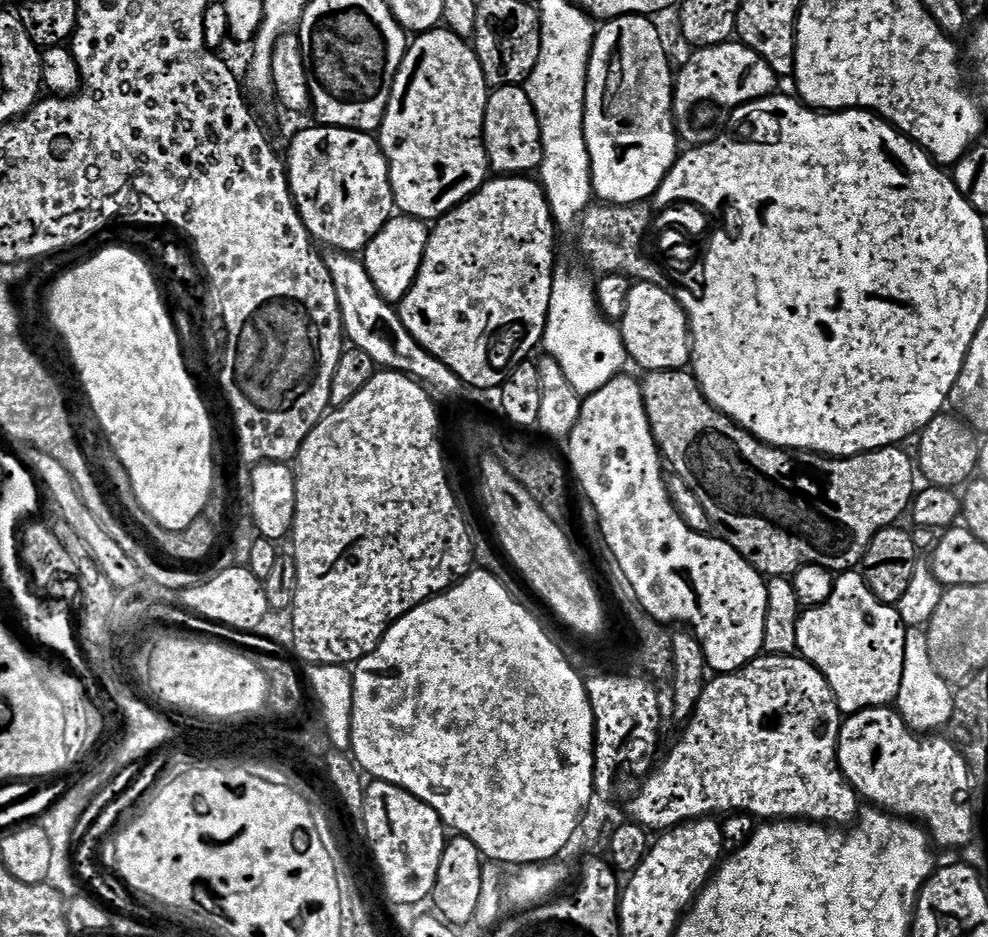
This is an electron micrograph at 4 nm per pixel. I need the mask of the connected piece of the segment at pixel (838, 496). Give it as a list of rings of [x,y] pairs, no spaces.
[[[677,370],[675,372],[649,372],[643,377],[644,405],[648,414],[648,421],[652,426],[652,433],[656,438],[663,459],[667,461],[675,475],[689,486],[690,490],[698,496],[698,500],[705,507],[711,523],[716,528],[724,528],[723,540],[738,554],[742,554],[765,578],[783,576],[791,578],[802,566],[817,564],[828,568],[833,574],[839,574],[852,569],[864,559],[871,540],[884,528],[891,528],[900,519],[905,519],[906,513],[912,507],[912,501],[918,491],[918,468],[913,457],[903,452],[903,447],[893,446],[890,448],[879,448],[873,452],[859,452],[856,456],[822,456],[818,452],[798,452],[790,448],[775,448],[772,444],[764,444],[758,437],[751,436],[741,424],[736,424],[726,414],[717,410],[704,396],[700,383],[688,370]]]

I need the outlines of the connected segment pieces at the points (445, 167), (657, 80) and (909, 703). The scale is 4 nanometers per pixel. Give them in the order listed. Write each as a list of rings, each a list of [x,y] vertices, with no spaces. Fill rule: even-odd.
[[[447,27],[434,28],[430,32],[421,32],[409,43],[408,52],[404,55],[402,66],[394,78],[394,86],[390,94],[390,102],[384,111],[384,121],[380,123],[378,139],[380,147],[384,149],[384,156],[388,160],[390,170],[390,182],[392,192],[396,195],[396,208],[403,215],[414,216],[418,220],[425,222],[435,222],[440,217],[445,216],[452,208],[457,208],[468,196],[479,190],[484,185],[484,181],[489,179],[490,165],[488,162],[488,151],[484,145],[484,115],[488,105],[490,86],[484,77],[484,71],[480,65],[480,60],[476,56],[476,49],[463,36],[456,36],[449,32]]]
[[[624,15],[599,27],[588,64],[584,106],[584,133],[597,201],[651,201],[670,174],[682,148],[676,137],[675,77],[651,17]]]
[[[909,627],[906,634],[902,686],[896,695],[894,707],[908,727],[917,734],[936,734],[947,729],[950,718],[954,714],[953,685],[947,684],[942,674],[934,670],[934,662],[930,662],[928,633],[923,627]]]

